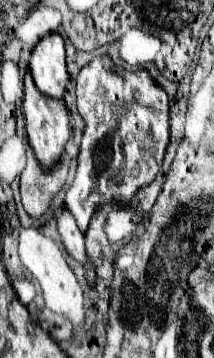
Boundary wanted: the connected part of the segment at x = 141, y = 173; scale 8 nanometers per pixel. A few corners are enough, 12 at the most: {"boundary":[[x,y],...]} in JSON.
{"boundary":[[107,54],[79,72],[85,122],[65,208],[85,232],[129,206],[171,138],[167,94]]}

